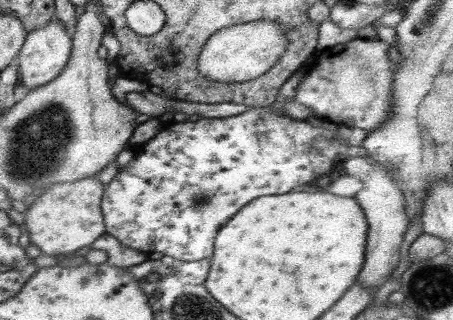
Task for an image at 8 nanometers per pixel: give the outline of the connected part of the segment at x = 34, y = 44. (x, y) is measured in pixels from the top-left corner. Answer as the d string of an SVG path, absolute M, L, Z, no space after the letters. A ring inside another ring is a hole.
M55 17L49 21L45 28L27 32L22 49L16 56L19 60L22 86L27 86L30 89L37 88L59 76L70 57L72 49L71 33L72 31L69 31L64 23Z

